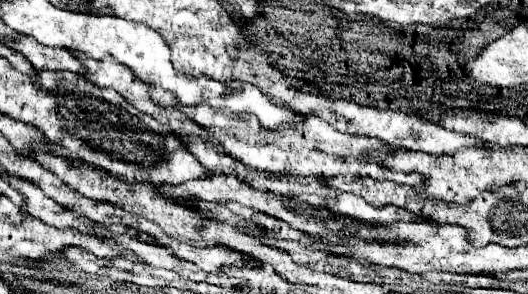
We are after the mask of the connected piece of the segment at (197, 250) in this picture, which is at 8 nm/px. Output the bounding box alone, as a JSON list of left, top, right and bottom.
[172,239,230,271]

